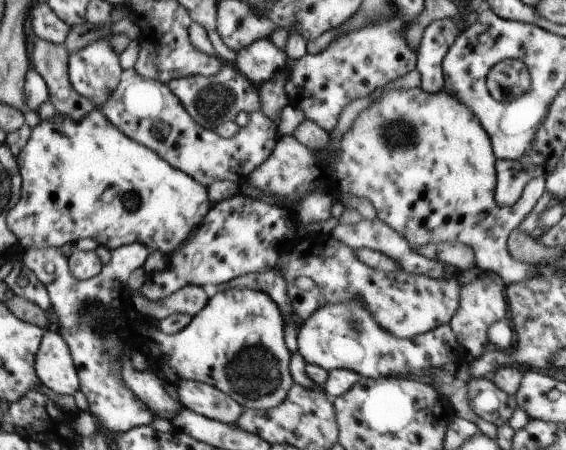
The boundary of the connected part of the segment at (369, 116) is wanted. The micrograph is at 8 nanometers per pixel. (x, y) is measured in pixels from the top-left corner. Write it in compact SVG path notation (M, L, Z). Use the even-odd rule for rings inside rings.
M420 87L409 90L386 88L357 117L352 128L340 138L338 148L332 148L332 142L328 141L322 154L320 150L304 146L293 135L279 137L268 160L253 170L245 181L264 196L274 196L278 205L288 208L290 202L302 200L302 196L316 190L337 196L342 192L354 194L370 200L378 219L402 234L413 249L424 244L460 241L474 250L475 266L496 272L505 286L538 276L538 265L516 262L508 252L507 242L512 231L520 226L544 193L545 177L536 176L530 180L513 206L498 206L494 196L497 158L490 136L456 95L446 89L428 94Z

